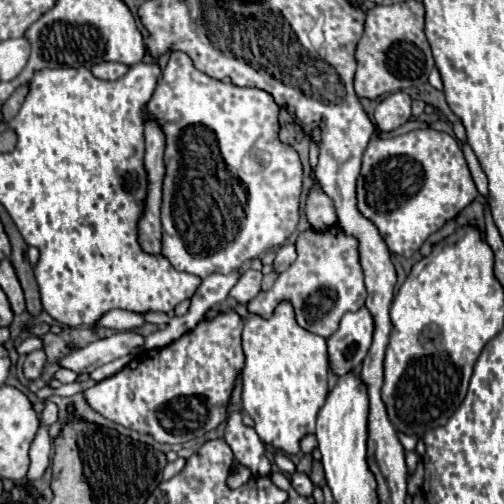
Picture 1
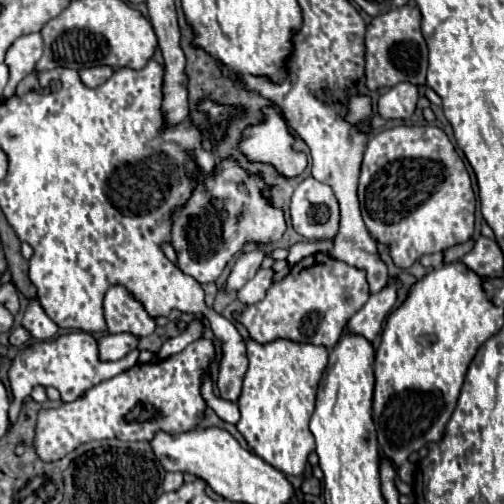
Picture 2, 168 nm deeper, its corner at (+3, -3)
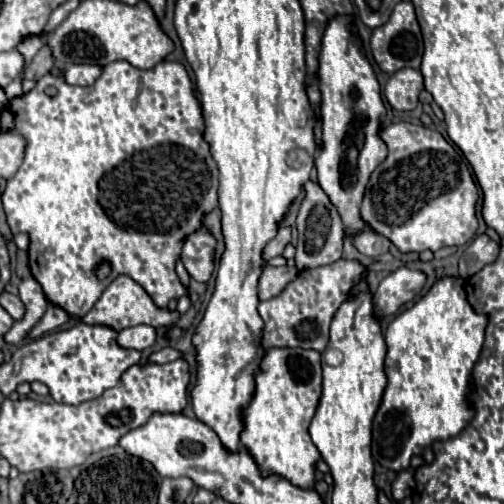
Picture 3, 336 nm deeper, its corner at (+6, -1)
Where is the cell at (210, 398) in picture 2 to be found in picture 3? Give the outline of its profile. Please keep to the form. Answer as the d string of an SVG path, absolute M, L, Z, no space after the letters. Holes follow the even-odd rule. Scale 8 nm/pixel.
M166 347L160 351L152 353L148 358L148 363L166 364L181 358L182 354L174 348Z

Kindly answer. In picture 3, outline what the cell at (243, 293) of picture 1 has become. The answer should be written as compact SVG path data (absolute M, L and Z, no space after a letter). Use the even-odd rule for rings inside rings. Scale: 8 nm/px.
M266 265L262 275L260 275L260 283L258 283L258 291L260 291L260 301L268 301L276 295L282 293L282 289L286 289L286 285L290 281L294 281L298 275L296 267L270 267Z

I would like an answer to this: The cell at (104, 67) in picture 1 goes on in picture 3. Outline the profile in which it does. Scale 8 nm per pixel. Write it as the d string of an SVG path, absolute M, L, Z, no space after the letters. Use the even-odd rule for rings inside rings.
M70 65L64 73L64 81L68 85L92 85L102 73L102 67L98 65Z

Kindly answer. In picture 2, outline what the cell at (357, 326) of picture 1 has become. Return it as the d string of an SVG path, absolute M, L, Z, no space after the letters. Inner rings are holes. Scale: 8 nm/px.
M389 283L383 291L371 295L369 301L349 319L347 333L361 335L367 341L373 341L397 301L397 287L399 283Z

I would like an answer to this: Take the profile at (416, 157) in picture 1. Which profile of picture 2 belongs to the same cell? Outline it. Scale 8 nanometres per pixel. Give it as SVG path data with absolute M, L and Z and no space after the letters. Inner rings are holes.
M433 125L393 127L369 137L359 177L359 203L369 233L389 247L393 263L401 269L409 269L425 253L445 251L447 247L473 237L477 203L469 173L445 131Z

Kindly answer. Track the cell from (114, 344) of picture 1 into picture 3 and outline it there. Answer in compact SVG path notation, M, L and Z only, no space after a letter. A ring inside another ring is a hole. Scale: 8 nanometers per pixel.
M136 325L130 329L122 329L118 333L118 345L126 349L136 349L142 351L150 347L156 341L156 329L150 325Z

